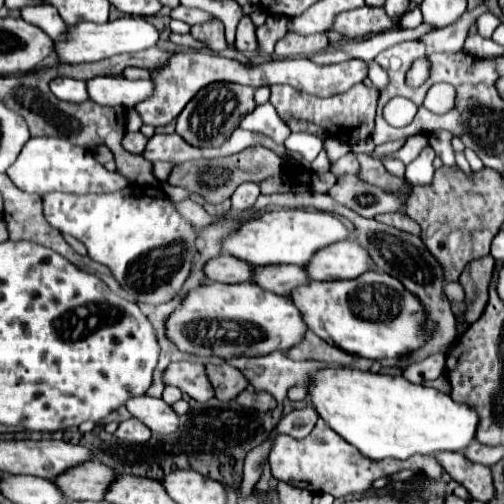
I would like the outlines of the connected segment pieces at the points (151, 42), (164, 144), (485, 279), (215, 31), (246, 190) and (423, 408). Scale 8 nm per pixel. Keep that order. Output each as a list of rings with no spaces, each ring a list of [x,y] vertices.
[[[122,16],[118,20],[106,22],[106,24],[94,24],[94,22],[80,22],[78,26],[68,26],[68,40],[62,44],[56,44],[56,52],[62,60],[70,64],[80,62],[96,62],[110,58],[114,54],[134,54],[148,50],[158,44],[160,32],[158,28],[148,22],[142,16]]]
[[[154,134],[148,140],[146,150],[142,156],[150,162],[166,160],[166,162],[186,162],[186,160],[200,160],[200,158],[212,158],[212,150],[190,146],[186,140],[178,138],[178,134]]]
[[[484,256],[470,262],[468,270],[464,270],[460,276],[460,284],[464,286],[466,298],[470,302],[470,308],[468,308],[470,312],[466,314],[468,322],[474,322],[482,314],[488,302],[488,284],[490,284],[492,272],[494,272],[494,258]]]
[[[214,18],[210,22],[204,24],[196,24],[192,26],[192,36],[196,40],[206,40],[208,48],[212,48],[214,52],[220,52],[226,48],[226,38],[224,38],[224,24]]]
[[[252,182],[240,184],[240,186],[236,188],[236,192],[232,194],[232,210],[242,212],[242,210],[250,208],[250,206],[256,202],[258,194],[260,194],[258,184],[252,184]]]
[[[326,368],[318,370],[310,382],[310,398],[320,418],[338,432],[346,442],[350,442],[358,452],[370,460],[408,460],[414,454],[434,456],[438,452],[462,452],[476,440],[476,430],[480,416],[468,402],[454,402],[448,394],[408,382],[402,374],[372,374],[354,368]]]

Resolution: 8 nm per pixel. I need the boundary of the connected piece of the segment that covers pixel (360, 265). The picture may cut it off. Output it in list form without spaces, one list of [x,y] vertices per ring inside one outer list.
[[[352,238],[350,242],[336,242],[334,246],[314,254],[314,262],[310,262],[308,268],[312,280],[354,280],[370,270],[370,254]]]

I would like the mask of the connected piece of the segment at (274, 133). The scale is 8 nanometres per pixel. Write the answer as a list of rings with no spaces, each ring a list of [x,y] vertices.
[[[270,102],[256,106],[256,110],[240,122],[240,128],[264,134],[278,146],[284,146],[284,140],[290,136],[290,128],[284,124],[284,120],[278,116],[276,108]]]

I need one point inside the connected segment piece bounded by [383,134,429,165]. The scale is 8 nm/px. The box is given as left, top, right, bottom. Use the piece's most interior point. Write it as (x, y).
(413, 146)

